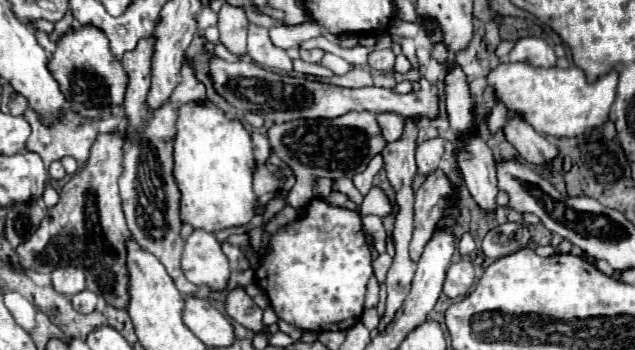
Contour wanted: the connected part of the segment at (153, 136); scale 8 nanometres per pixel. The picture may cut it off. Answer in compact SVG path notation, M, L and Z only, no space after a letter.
M153 38L139 40L133 52L127 52L121 60L129 84L125 94L125 112L129 116L127 126L127 144L125 144L125 164L123 176L119 178L119 190L123 200L123 212L127 218L127 228L137 240L137 244L159 258L167 274L173 278L181 294L195 294L199 288L191 284L181 270L181 252L183 240L179 236L181 218L179 218L179 190L173 180L173 138L175 138L175 120L177 108L185 102L205 102L205 86L199 84L193 76L193 70L183 62L183 82L175 88L171 98L155 112L149 112L145 106L145 96L151 82L151 56L153 56Z

